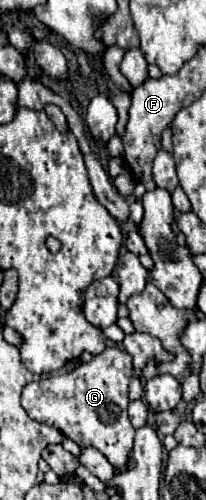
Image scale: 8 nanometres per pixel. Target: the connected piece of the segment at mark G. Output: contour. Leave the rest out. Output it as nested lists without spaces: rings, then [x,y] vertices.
[[[107,348],[91,362],[81,364],[67,374],[31,382],[23,390],[21,404],[35,422],[43,422],[61,430],[79,446],[97,448],[115,468],[125,468],[135,438],[135,428],[127,416],[127,384],[131,374],[133,364],[129,354],[121,348]]]

